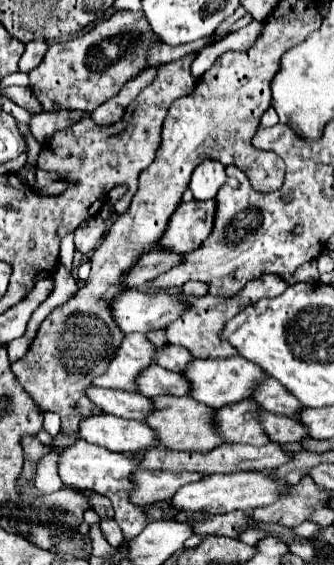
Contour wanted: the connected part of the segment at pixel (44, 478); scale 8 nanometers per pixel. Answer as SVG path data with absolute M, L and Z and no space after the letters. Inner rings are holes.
M52 451L48 457L39 461L34 483L38 495L52 494L64 486L56 469L56 461L58 451Z

